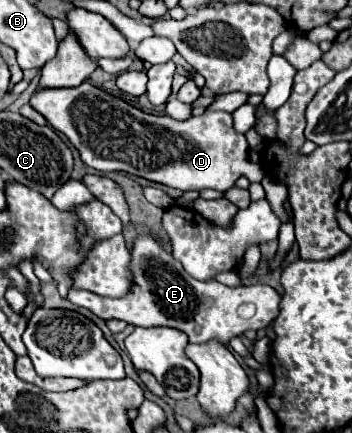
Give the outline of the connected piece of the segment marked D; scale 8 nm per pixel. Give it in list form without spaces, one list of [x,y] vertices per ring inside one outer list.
[[[87,81],[71,89],[35,91],[31,107],[39,111],[53,129],[67,135],[79,149],[85,165],[101,173],[123,171],[181,191],[215,189],[221,193],[231,189],[239,177],[261,181],[265,175],[261,165],[249,161],[245,135],[235,131],[233,117],[223,111],[205,111],[187,121],[175,121],[167,115],[143,113]]]

